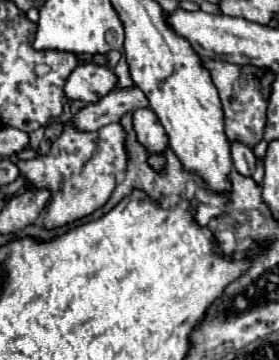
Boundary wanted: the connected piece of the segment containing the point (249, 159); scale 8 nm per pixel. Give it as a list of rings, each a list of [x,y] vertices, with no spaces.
[[[231,141],[231,157],[233,157],[233,167],[241,175],[253,175],[255,161],[257,161],[253,147],[247,147],[247,143],[241,141]]]

